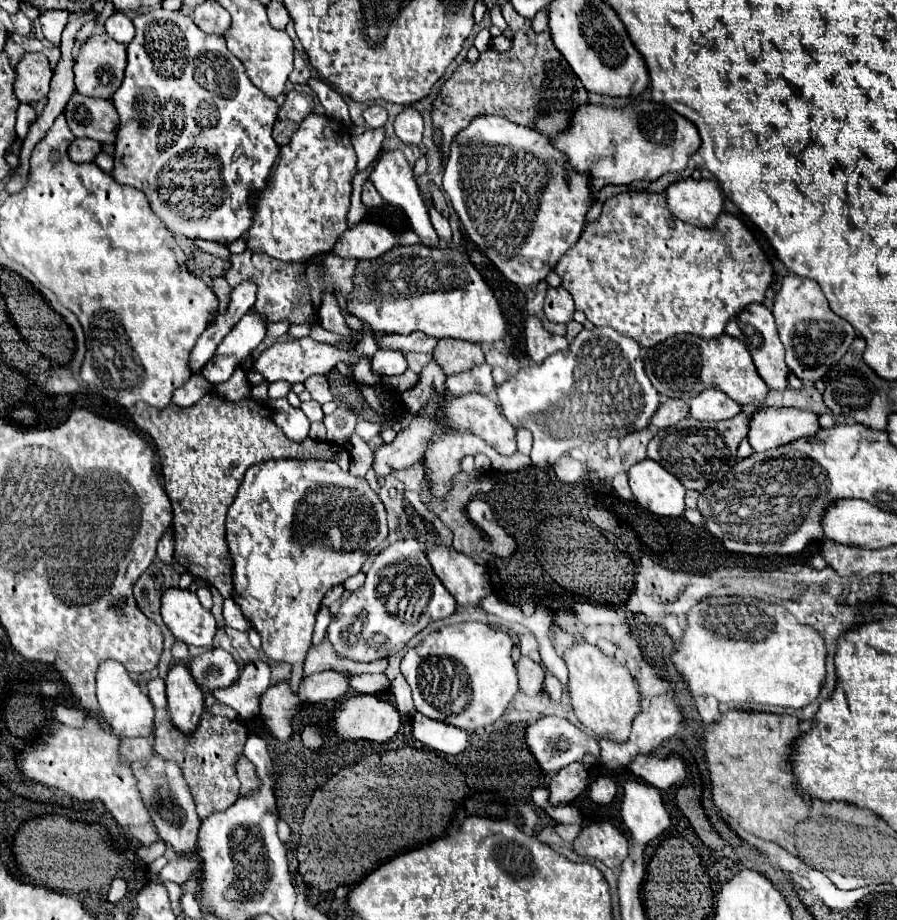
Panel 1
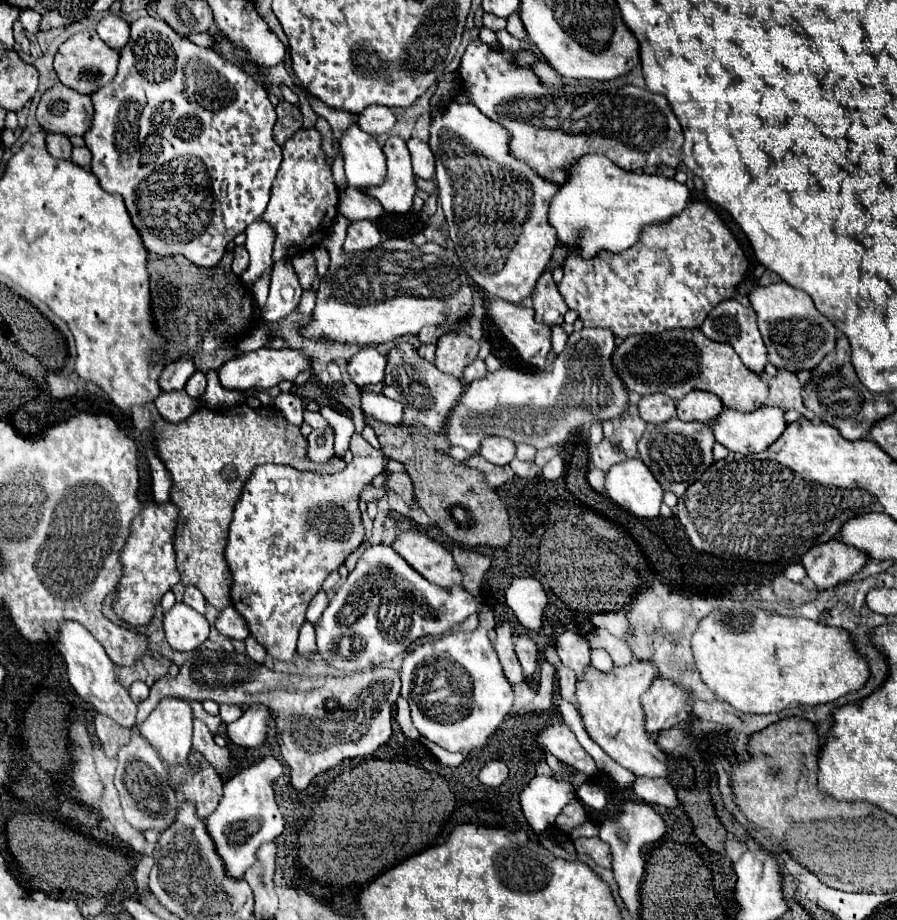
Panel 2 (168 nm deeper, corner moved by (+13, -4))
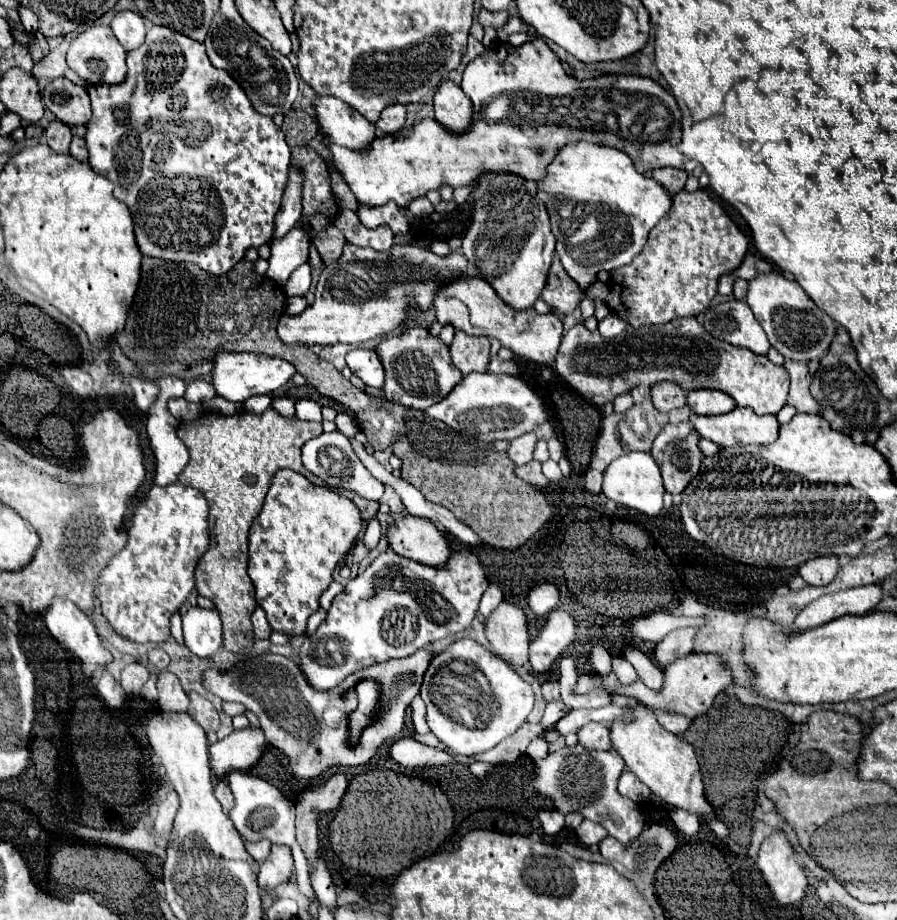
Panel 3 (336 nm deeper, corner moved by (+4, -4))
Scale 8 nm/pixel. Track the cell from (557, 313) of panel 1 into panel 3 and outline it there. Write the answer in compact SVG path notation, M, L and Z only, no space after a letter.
M555 256L553 264L549 268L547 284L541 292L541 300L545 300L549 306L553 306L553 310L557 310L561 314L571 314L579 306L581 298L583 298L583 292L569 278L569 274L565 272L565 268L561 266L561 262Z

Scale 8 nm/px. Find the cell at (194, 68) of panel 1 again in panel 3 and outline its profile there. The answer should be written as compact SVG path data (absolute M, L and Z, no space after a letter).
M151 26L147 30L147 40L141 48L127 52L127 76L121 84L91 84L89 86L89 96L91 96L91 110L93 116L87 122L87 132L85 132L85 144L89 150L89 164L91 168L111 180L115 184L115 198L125 202L131 210L133 224L135 224L135 240L143 256L151 258L161 258L161 260L171 260L171 262L193 262L199 268L203 268L209 274L221 276L233 268L239 260L243 260L245 252L249 248L259 248L269 242L269 236L273 236L273 216L279 212L281 206L281 196L287 184L287 166L291 160L291 150L285 142L285 136L281 128L275 126L275 122L269 116L261 116L251 104L249 98L245 96L243 88L227 74L219 72L217 68L211 66L205 46L201 42L195 42L187 36L181 36L179 32L173 32L165 26Z

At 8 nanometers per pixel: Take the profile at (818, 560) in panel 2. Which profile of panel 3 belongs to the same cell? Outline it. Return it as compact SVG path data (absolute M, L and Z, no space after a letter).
M819 556L797 568L797 574L811 586L827 586L839 570L835 556Z

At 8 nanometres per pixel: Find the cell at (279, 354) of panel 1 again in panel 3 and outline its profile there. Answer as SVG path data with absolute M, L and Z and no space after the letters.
M217 352L213 360L213 378L211 384L217 392L217 396L229 400L229 402L245 402L247 398L255 394L273 394L277 388L281 388L289 378L293 378L295 368L293 364L271 358L265 354L253 354L253 352Z

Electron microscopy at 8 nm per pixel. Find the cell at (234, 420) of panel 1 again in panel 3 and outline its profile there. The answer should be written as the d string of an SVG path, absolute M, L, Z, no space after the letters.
M267 408L263 414L251 414L241 410L239 414L233 416L221 416L221 414L213 414L207 412L203 416L199 416L197 420L191 422L183 422L177 428L177 436L185 442L185 446L189 448L191 460L185 466L185 470L181 472L179 480L185 486L197 488L205 494L205 498L209 500L211 512L209 512L209 534L210 545L209 552L199 560L197 570L195 570L195 580L197 580L197 592L205 598L209 598L215 608L221 614L223 620L223 628L225 624L235 624L231 632L225 630L225 646L233 648L233 632L235 628L241 628L245 632L251 632L251 614L257 608L257 600L255 600L255 588L251 578L247 576L247 548L249 548L249 528L253 524L253 520L259 516L261 508L263 508L263 500L267 496L267 490L271 486L271 480L275 476L277 470L283 468L293 468L299 474L305 474L311 482L319 484L319 478L309 474L301 462L301 446L311 440L317 438L319 432L323 432L321 422L305 422L299 418L285 418L281 416L275 408Z

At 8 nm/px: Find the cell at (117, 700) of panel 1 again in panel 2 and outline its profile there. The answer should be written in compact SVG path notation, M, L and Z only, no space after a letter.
M64 622L60 636L56 640L56 648L60 650L60 654L66 660L68 680L70 680L70 686L76 690L76 694L82 700L90 702L96 712L112 718L118 726L130 728L134 724L136 704L128 696L128 690L118 682L114 664L108 658L108 654L104 652L104 648L98 644L98 640L94 640L94 636L78 622Z

